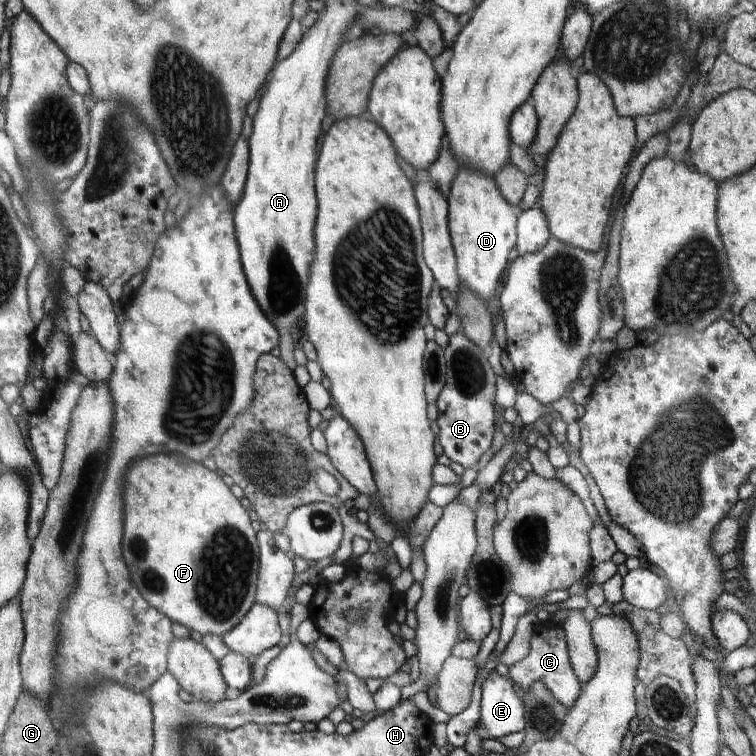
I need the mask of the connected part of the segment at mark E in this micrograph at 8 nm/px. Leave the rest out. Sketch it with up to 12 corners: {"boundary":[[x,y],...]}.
{"boundary":[[492,671],[482,684],[480,726],[490,739],[524,730],[514,683]]}

